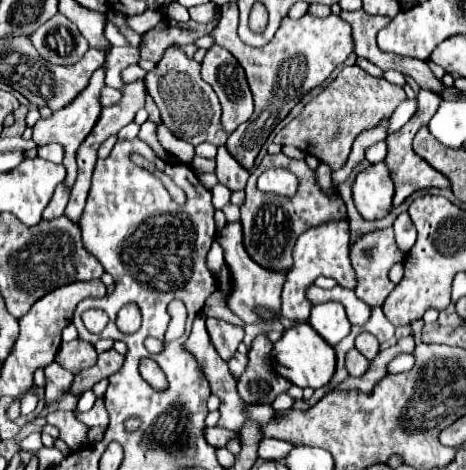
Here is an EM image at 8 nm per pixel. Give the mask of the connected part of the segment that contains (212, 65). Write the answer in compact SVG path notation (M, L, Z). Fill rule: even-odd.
M210 47L202 61L202 79L212 85L222 105L222 121L228 121L228 133L252 115L252 93L244 69L224 47Z

